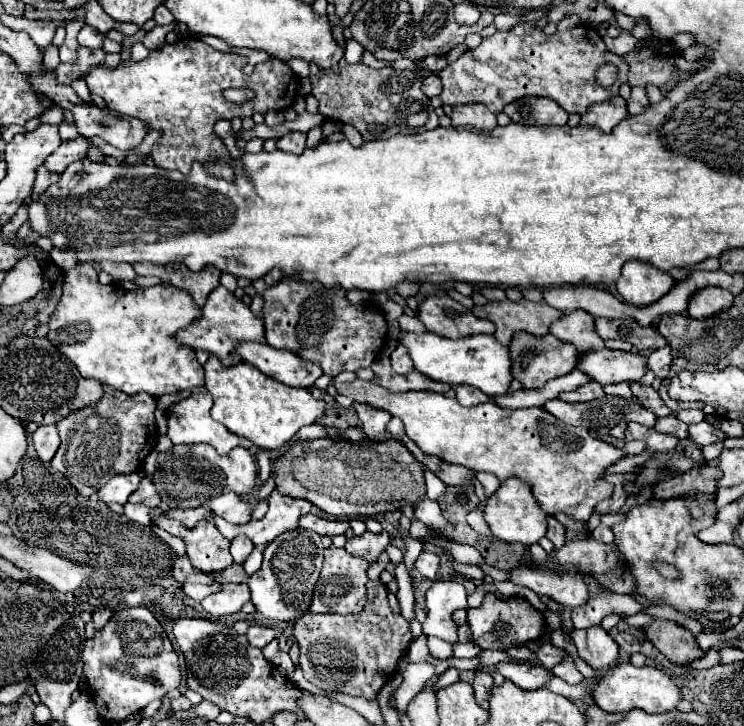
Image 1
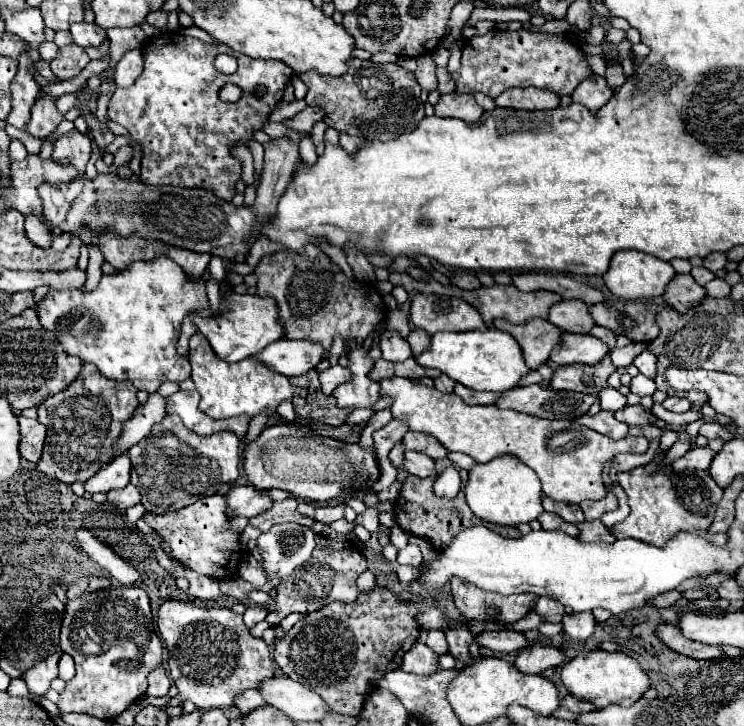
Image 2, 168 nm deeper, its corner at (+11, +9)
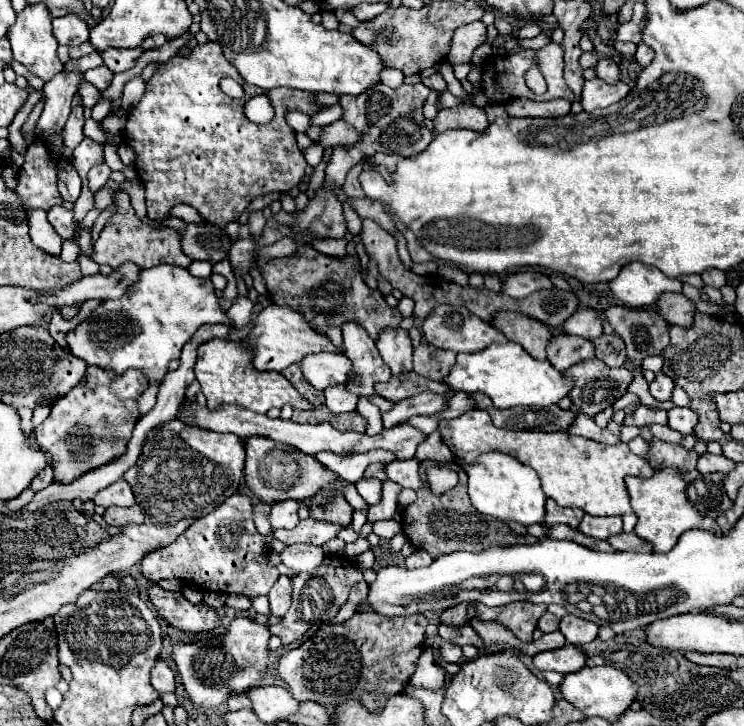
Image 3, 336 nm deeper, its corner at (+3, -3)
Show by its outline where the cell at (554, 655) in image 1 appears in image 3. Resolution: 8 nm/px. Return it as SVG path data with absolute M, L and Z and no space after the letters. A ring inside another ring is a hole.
M440 624L440 636L442 636L442 640L458 644L458 646L472 644L478 650L484 650L484 642L480 640L480 636L472 628L468 628L468 624L464 628L450 628L446 624Z

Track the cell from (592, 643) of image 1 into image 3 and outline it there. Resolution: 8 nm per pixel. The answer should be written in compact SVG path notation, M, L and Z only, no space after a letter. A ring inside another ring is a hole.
M566 614L564 618L560 618L560 632L566 636L568 644L582 646L586 642L592 642L598 636L598 626L584 618Z

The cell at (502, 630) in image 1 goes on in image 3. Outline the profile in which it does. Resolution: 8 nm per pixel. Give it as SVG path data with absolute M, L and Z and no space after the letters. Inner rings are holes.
M516 602L516 604L504 604L500 608L490 608L478 604L478 618L480 620L492 620L500 622L506 628L512 630L516 638L522 642L532 640L532 632L536 630L538 618L548 610L546 604L532 604L532 602Z

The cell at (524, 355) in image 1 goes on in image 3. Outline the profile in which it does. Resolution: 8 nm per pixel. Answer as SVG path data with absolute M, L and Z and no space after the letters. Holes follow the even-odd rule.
M496 312L492 324L512 342L520 344L528 354L538 360L546 358L546 346L552 340L548 326L530 316L522 316L518 312Z

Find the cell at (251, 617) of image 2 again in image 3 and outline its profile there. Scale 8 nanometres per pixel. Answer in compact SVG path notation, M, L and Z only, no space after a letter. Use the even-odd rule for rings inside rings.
M280 576L280 580L272 586L268 598L270 598L270 614L276 614L276 616L284 616L284 612L290 608L290 596L292 596L292 584L290 584L290 578L286 576Z

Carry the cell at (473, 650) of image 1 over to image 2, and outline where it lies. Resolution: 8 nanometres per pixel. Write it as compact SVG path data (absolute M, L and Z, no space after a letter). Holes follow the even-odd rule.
M418 642L404 654L402 670L416 676L432 676L432 672L438 670L438 662L440 662L440 654L430 650L426 644Z

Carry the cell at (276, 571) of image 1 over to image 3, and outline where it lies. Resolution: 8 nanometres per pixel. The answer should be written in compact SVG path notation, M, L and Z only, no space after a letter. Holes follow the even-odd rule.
M312 544L286 546L286 550L280 552L280 556L282 556L282 562L296 572L312 572L312 568L320 566L320 560L324 560L322 548Z

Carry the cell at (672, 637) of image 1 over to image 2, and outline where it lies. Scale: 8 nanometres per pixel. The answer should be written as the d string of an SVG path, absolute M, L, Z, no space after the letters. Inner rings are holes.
M660 624L656 626L656 636L674 652L682 654L682 656L690 656L690 658L698 658L698 660L710 660L710 658L718 658L722 656L722 652L716 646L708 646L708 644L700 644L694 640L688 640L682 636L678 626L672 624Z

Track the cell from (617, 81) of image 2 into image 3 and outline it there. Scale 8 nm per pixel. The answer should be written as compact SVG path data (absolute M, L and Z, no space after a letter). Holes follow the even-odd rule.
M600 58L596 64L596 76L608 84L620 82L620 68L612 58Z

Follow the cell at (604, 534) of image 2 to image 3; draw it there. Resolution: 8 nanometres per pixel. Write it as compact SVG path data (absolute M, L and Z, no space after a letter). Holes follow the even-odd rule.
M634 532L630 534L616 534L612 538L608 538L608 542L616 548L616 550L630 550L630 552L652 552L652 544L648 544L646 540L638 538Z

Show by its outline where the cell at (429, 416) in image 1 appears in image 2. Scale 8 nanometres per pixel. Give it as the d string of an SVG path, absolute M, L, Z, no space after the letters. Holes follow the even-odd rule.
M408 378L382 380L380 394L392 398L392 416L406 420L408 430L434 436L448 452L464 452L480 464L506 454L520 458L538 474L542 492L556 502L580 504L584 500L604 498L606 486L602 482L602 464L616 454L644 454L648 450L648 440L644 436L612 440L568 420L544 420L516 410L502 410L494 404L472 406L462 402L456 394L442 394L436 388Z

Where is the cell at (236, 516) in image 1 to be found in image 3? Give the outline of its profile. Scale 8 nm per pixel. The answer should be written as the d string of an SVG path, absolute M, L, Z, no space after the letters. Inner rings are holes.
M284 500L276 502L270 512L270 524L272 528L296 528L300 522L298 518L298 502L296 500Z

